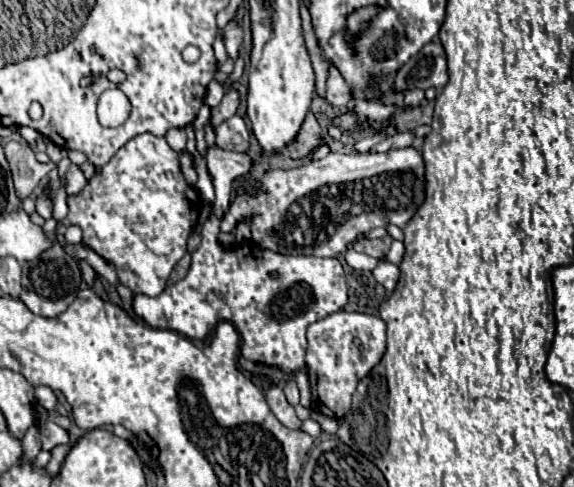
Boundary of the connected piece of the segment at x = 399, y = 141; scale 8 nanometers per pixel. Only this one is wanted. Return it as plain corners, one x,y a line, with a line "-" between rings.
395,133
395,135
391,135
391,137
387,137
387,139
383,139
381,143
377,143
373,149
371,149
371,153
387,153
387,151
391,151
391,149
401,149
401,147
409,147
411,143
413,143
413,133

